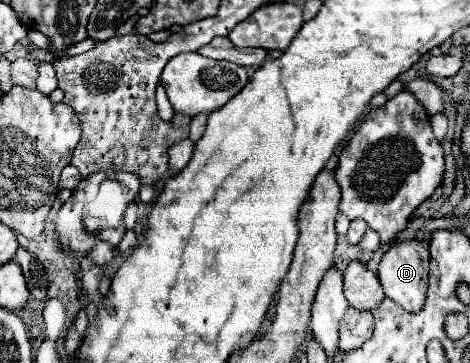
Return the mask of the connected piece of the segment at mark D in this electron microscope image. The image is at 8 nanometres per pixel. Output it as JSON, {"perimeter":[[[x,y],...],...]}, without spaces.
{"perimeter":[[[409,239],[403,243],[393,245],[379,263],[379,281],[383,285],[383,291],[389,299],[399,303],[407,311],[419,311],[425,303],[427,293],[427,267],[429,267],[429,251],[417,241]]]}

